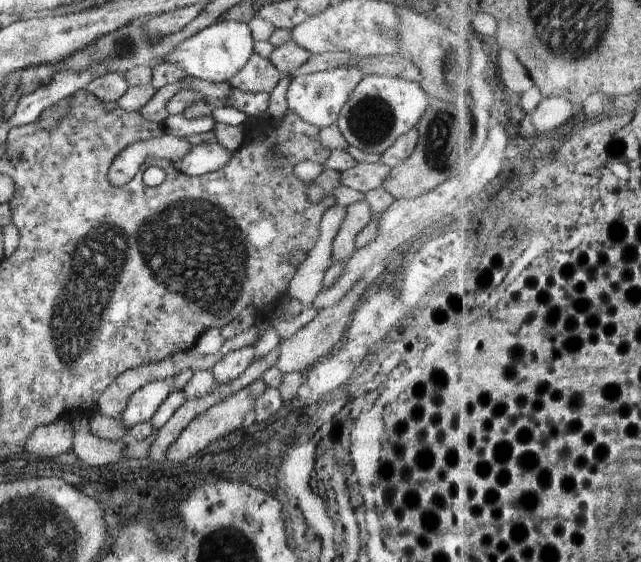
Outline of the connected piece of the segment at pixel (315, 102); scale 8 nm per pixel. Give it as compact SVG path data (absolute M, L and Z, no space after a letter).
M345 65L308 75L295 74L287 91L287 106L308 125L320 129L330 127L335 125L344 104L364 78L365 75L355 65Z

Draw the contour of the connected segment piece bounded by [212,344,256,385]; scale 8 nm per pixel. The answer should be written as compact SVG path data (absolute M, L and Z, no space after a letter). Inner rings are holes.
M256 344L252 346L246 346L240 350L225 354L212 368L212 376L214 376L214 384L228 383L234 378L238 378L252 362L254 362L254 348Z

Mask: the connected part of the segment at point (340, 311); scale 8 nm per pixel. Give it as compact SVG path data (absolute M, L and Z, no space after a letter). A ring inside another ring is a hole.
M362 278L353 286L354 290L352 292L348 291L335 305L320 309L310 324L300 328L292 338L280 342L275 367L282 374L303 374L311 366L314 366L316 362L334 351L338 344L344 340L353 319L352 310L354 310L354 304L356 304L367 286L369 286L369 279Z

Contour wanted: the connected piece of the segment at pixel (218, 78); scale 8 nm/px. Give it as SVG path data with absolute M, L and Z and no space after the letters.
M224 20L188 38L162 63L178 63L190 78L213 83L228 82L248 63L254 53L254 42L249 24Z

